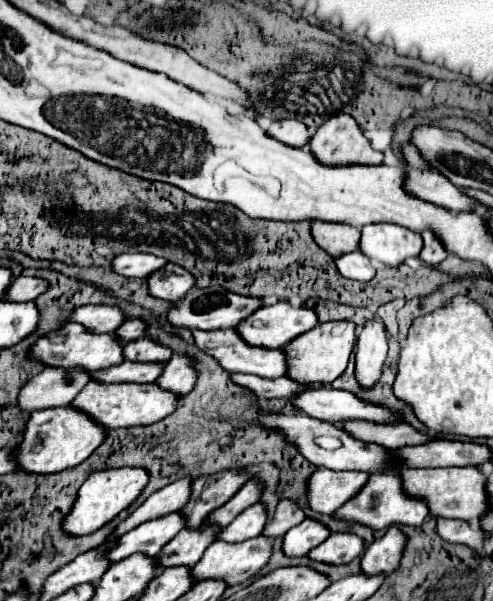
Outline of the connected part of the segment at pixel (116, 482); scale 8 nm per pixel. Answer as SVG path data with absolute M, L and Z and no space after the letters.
M118 468L118 470L102 470L94 472L78 490L78 498L72 506L72 512L62 518L62 528L70 536L84 536L96 532L100 526L110 522L116 514L128 508L142 488L148 484L148 472L142 468Z

